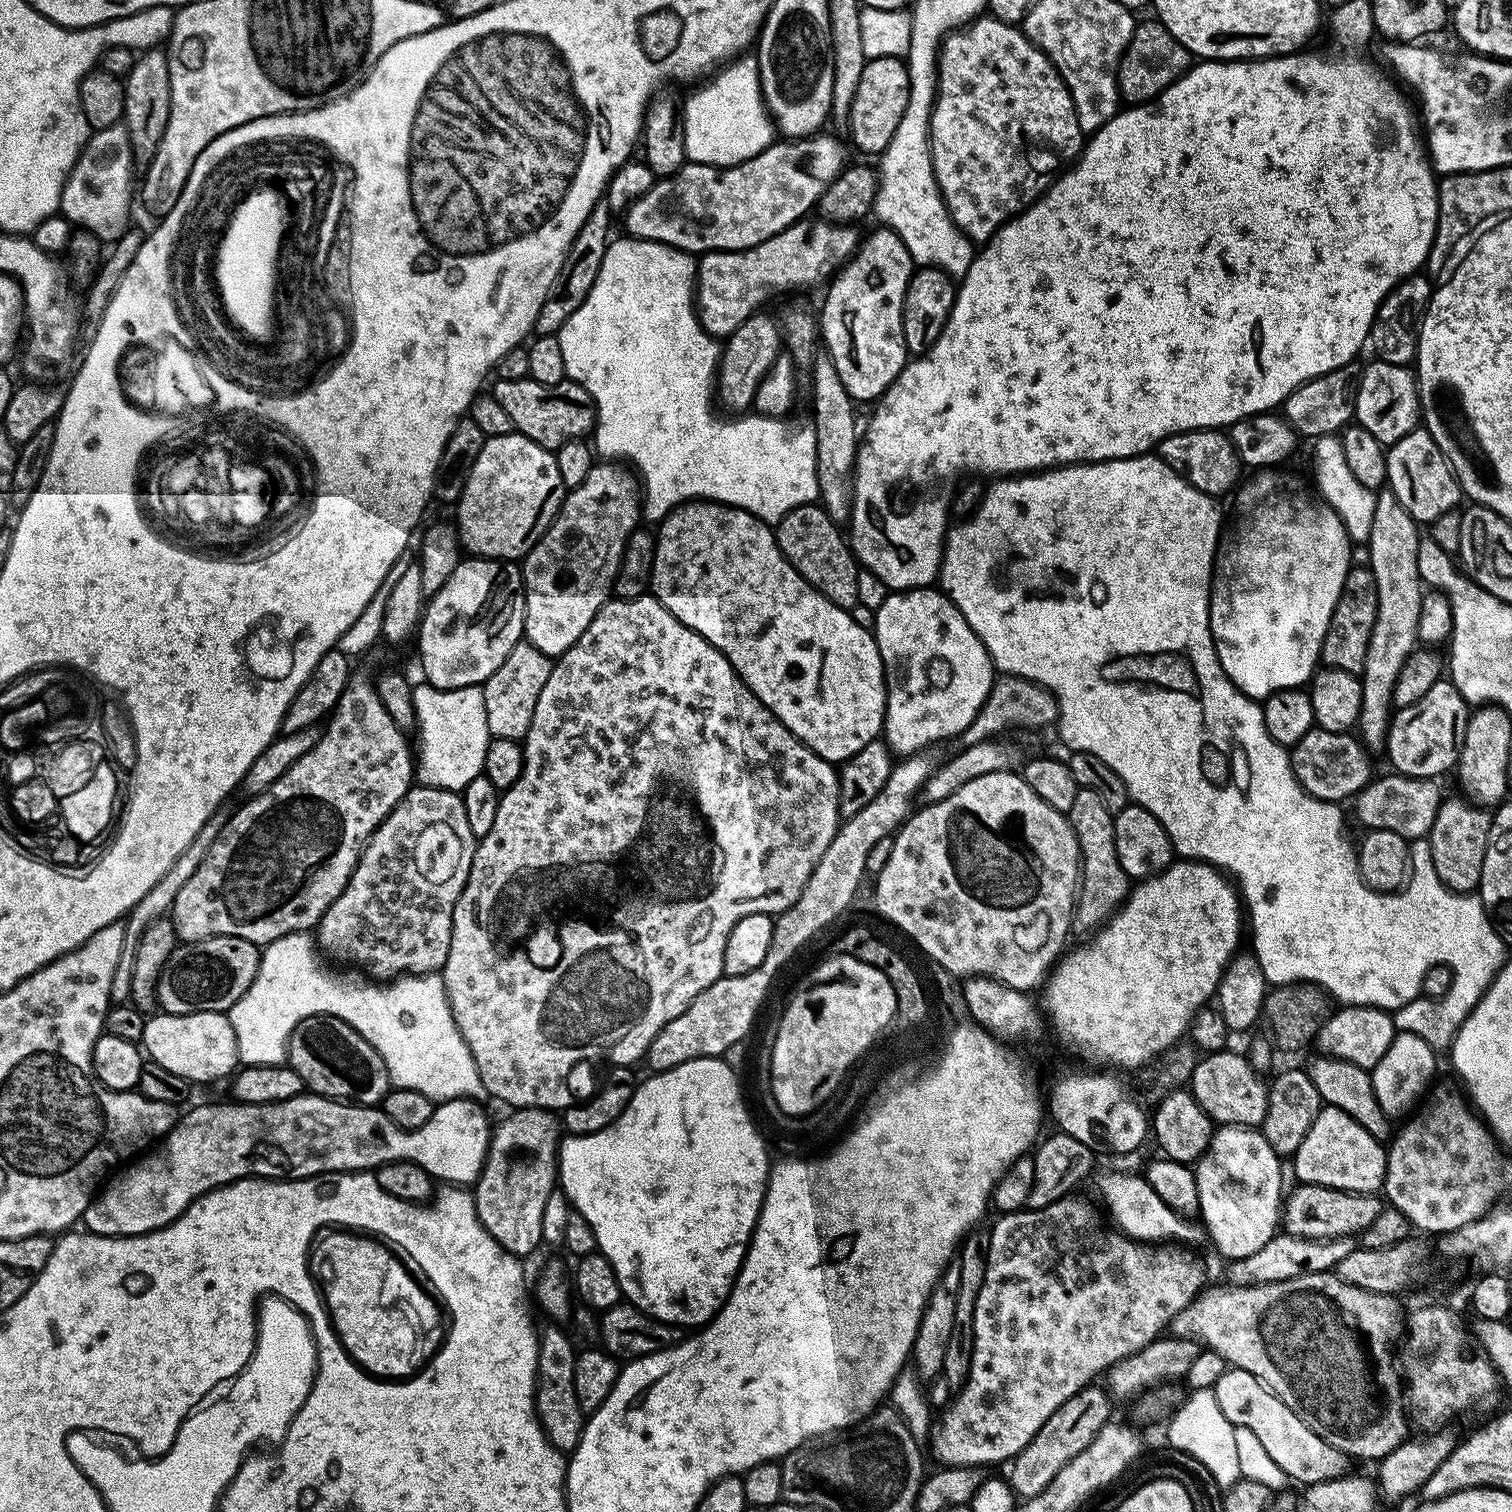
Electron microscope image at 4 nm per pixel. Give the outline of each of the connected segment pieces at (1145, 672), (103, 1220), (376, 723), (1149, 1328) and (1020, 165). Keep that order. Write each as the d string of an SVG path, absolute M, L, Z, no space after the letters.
M1156 454L1131 456L1130 458L1122 458L1121 460L1106 460L1095 464L1069 464L1067 466L1049 468L1031 474L1000 478L995 481L995 484L996 488L988 488L987 491L983 493L980 504L977 505L971 515L961 519L961 524L953 523L951 527L949 527L947 537L944 541L944 557L940 563L940 574L938 577L939 591L947 594L954 602L954 606L958 606L962 618L966 618L970 630L974 630L974 634L978 634L978 638L986 646L986 650L990 654L993 665L995 665L1001 673L1008 673L1010 675L1021 676L1024 679L1033 680L1034 683L1047 688L1056 696L1057 706L1059 708L1058 727L1060 726L1060 736L1064 739L1064 744L1068 747L1068 750L1094 754L1098 758L1102 758L1102 762L1106 762L1106 766L1110 766L1110 770L1114 770L1114 774L1118 774L1118 778L1122 778L1122 782L1128 791L1129 801L1133 804L1140 804L1146 810L1150 810L1150 814L1154 814L1154 818L1158 818L1158 822L1162 822L1162 826L1166 830L1166 834L1172 843L1173 853L1175 853L1177 857L1210 864L1213 868L1219 868L1221 872L1234 878L1234 883L1242 897L1243 907L1246 909L1247 923L1248 920L1252 923L1252 945L1250 945L1250 948L1255 955L1256 961L1262 966L1262 974L1268 979L1269 985L1279 986L1282 984L1295 984L1297 982L1318 984L1332 997L1337 1005L1395 1010L1406 1006L1406 1002L1415 1000L1417 996L1421 995L1420 987L1422 986L1422 978L1426 974L1426 970L1430 970L1439 964L1445 964L1445 966L1452 969L1452 989L1454 990L1454 998L1456 999L1460 1014L1464 1016L1475 1010L1477 1002L1483 998L1484 992L1491 986L1493 978L1500 972L1500 967L1503 966L1506 959L1506 953L1504 953L1504 951L1506 951L1506 945L1500 933L1497 932L1495 926L1492 925L1492 918L1489 916L1487 908L1484 907L1484 903L1481 902L1479 895L1448 891L1448 888L1442 882L1442 878L1438 878L1438 870L1434 870L1434 858L1430 854L1428 841L1424 838L1411 841L1410 875L1407 877L1406 886L1400 888L1397 892L1375 892L1372 889L1368 889L1366 885L1364 885L1363 878L1360 876L1357 849L1354 847L1354 840L1352 842L1351 838L1348 837L1347 830L1344 829L1344 812L1340 809L1343 807L1341 807L1339 803L1331 800L1314 798L1302 787L1292 769L1292 757L1289 749L1285 747L1285 745L1274 742L1274 738L1270 738L1270 734L1266 730L1263 707L1246 693L1238 691L1234 686L1234 682L1230 682L1230 678L1222 670L1219 660L1216 659L1216 643L1210 630L1210 598L1212 597L1214 565L1218 555L1218 545L1222 540L1222 532L1220 536L1220 508L1216 505L1219 503L1217 503L1213 497L1207 496L1202 490L1198 490L1193 484L1186 483L1178 473L1170 470L1170 466L1166 466L1166 462L1162 462L1159 455Z
M315 1094L295 1096L277 1104L227 1103L200 1104L185 1116L183 1113L163 1140L133 1159L116 1174L121 1176L113 1175L97 1191L83 1214L83 1227L96 1236L145 1236L148 1232L173 1224L200 1196L235 1180L304 1180L307 1176L320 1176L323 1172L375 1170L383 1164L403 1160L422 1166L422 1170L429 1172L437 1181L444 1180L440 1182L452 1186L472 1186L484 1169L488 1143L492 1141L493 1125L488 1124L485 1105L478 1100L455 1099L437 1103L426 1126L409 1129L399 1128L390 1122L388 1115L379 1107L330 1100L327 1096Z
M360 674L353 675L348 681L342 698L338 698L332 715L327 717L320 741L306 754L302 754L302 758L298 758L298 762L294 762L290 770L286 770L286 774L278 778L278 782L271 784L262 794L245 799L243 801L245 804L233 816L229 815L225 819L220 827L218 838L214 838L214 846L210 846L210 850L206 850L206 858L202 858L202 866L198 866L198 870L194 870L194 875L186 881L186 886L178 890L178 898L174 898L174 906L170 913L177 941L195 942L215 936L237 936L246 938L246 942L251 944L263 946L291 932L308 932L315 929L328 907L334 902L334 898L338 898L338 894L342 894L342 890L350 882L352 871L356 869L356 864L360 861L360 853L363 852L368 839L372 837L372 831L392 813L394 806L398 806L401 798L406 795L409 788L413 787L414 752L413 749L412 752L408 749L408 740L404 735L406 735L405 729L382 702L377 685L373 681L371 684Z
M1065 1198L1045 1208L1028 1208L1019 1212L1005 1212L997 1215L996 1225L990 1228L990 1250L986 1262L986 1278L982 1282L982 1290L978 1290L978 1302L974 1306L974 1358L970 1362L968 1381L964 1389L943 1409L941 1418L930 1433L930 1449L937 1465L954 1467L980 1468L984 1464L1000 1464L1011 1461L1022 1449L1046 1426L1046 1418L1058 1410L1074 1394L1089 1387L1096 1375L1107 1373L1119 1360L1130 1358L1130 1354L1138 1354L1150 1342L1161 1339L1160 1332L1169 1327L1174 1317L1184 1311L1196 1296L1199 1296L1204 1284L1204 1264L1195 1256L1193 1249L1181 1246L1176 1242L1141 1242L1131 1240L1129 1236L1106 1223L1101 1209L1088 1200Z
M991 14L977 16L963 30L957 30L944 38L938 48L938 75L936 78L936 101L932 107L932 117L928 123L928 145L934 166L934 178L940 187L942 198L948 207L950 218L962 230L962 234L973 242L987 242L1008 219L1025 212L1044 191L1056 181L1062 170L1067 169L1080 155L1086 143L1086 133L1078 126L1078 114L1074 110L1072 96L1064 79L1050 62L1048 55L1026 38L1026 34L1015 24L1003 24L999 18Z

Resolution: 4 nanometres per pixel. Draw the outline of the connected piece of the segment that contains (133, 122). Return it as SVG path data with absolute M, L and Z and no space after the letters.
M158 46L145 49L133 61L124 81L124 125L130 133L133 157L146 162L156 152L157 143L161 141L166 122L169 121L170 74L167 51Z

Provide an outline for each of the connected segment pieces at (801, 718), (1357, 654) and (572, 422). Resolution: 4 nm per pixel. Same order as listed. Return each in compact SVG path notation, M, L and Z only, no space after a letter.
M693 500L686 504L681 504L678 508L673 508L667 516L664 517L662 523L659 525L660 532L656 536L656 553L654 554L654 566L652 567L652 586L650 589L651 595L655 596L659 600L661 606L666 610L670 610L670 614L674 614L674 618L678 618L678 622L682 622L690 630L694 630L702 638L706 638L706 642L710 642L718 649L721 654L726 657L730 662L730 666L738 673L742 678L742 682L745 686L757 696L761 702L764 703L770 711L777 716L778 719L784 723L785 726L794 733L803 744L807 746L814 754L818 754L824 760L830 760L833 762L843 762L851 758L854 754L858 754L862 749L866 747L872 740L877 739L881 735L884 726L884 706L886 703L886 689L884 686L884 667L882 666L882 658L880 657L880 651L876 645L876 637L871 631L863 629L862 626L858 626L854 622L854 618L851 617L849 609L839 608L834 606L834 602L830 602L824 597L818 590L814 590L814 586L810 586L810 582L806 582L806 578L802 578L798 574L798 570L794 570L794 566L790 566L790 562L782 554L782 550L776 545L776 533L765 521L760 520L754 514L750 514L746 510L741 508L732 508L728 504L718 504L715 502L709 502L707 500Z
M1353 566L1348 569L1348 577L1342 586L1342 594L1330 618L1328 633L1320 651L1321 661L1327 667L1363 673L1366 666L1366 650L1370 634L1374 630L1374 618L1378 614L1378 590L1374 586L1374 574L1367 566Z
M565 379L558 386L542 386L533 380L496 380L490 395L510 414L512 427L526 438L549 450L588 435L596 427L596 406L588 391L580 384Z

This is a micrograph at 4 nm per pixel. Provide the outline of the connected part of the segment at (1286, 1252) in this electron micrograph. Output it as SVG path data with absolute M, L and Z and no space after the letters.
M1277 1234L1270 1238L1270 1242L1251 1256L1241 1260L1231 1261L1228 1268L1229 1285L1241 1288L1247 1284L1269 1284L1270 1282L1282 1282L1290 1278L1302 1278L1306 1274L1322 1274L1323 1272L1335 1272L1338 1262L1350 1254L1358 1246L1356 1236L1339 1236L1329 1240L1311 1240L1301 1236L1289 1236Z

